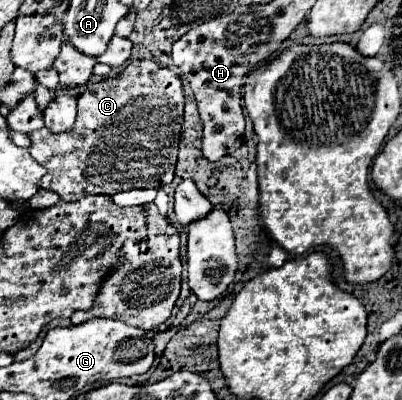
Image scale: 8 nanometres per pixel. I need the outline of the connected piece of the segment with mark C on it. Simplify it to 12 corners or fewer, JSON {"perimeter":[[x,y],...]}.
{"perimeter":[[154,61],[32,131],[64,201],[174,179],[182,81]]}

